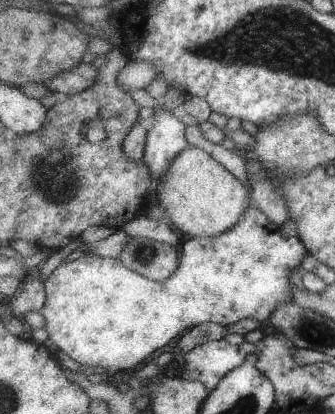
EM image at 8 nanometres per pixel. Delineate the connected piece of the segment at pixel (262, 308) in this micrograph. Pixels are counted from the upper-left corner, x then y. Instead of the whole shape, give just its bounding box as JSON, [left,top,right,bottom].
[40,204,309,374]

